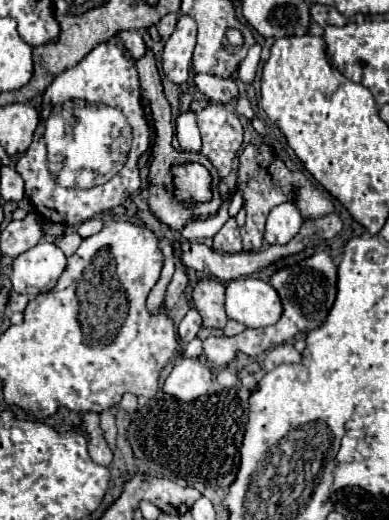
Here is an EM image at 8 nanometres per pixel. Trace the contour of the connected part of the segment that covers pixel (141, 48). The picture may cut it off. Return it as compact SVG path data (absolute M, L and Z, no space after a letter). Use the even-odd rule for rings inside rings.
M129 30L129 32L119 32L117 36L123 40L125 48L131 52L131 56L135 60L139 60L139 58L143 58L147 54L147 44L145 44L145 40L143 40L143 36L139 32Z

